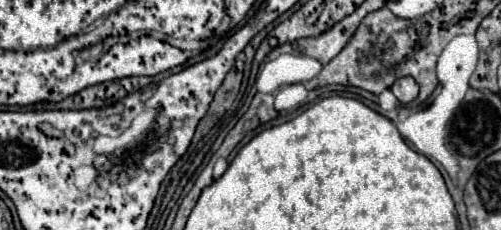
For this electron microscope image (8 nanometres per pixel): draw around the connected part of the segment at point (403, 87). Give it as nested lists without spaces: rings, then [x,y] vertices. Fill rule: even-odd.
[[[401,77],[401,79],[397,79],[397,81],[393,83],[391,91],[393,91],[393,95],[395,95],[403,105],[407,105],[407,103],[411,103],[411,101],[417,97],[419,85],[415,83],[413,77]]]

